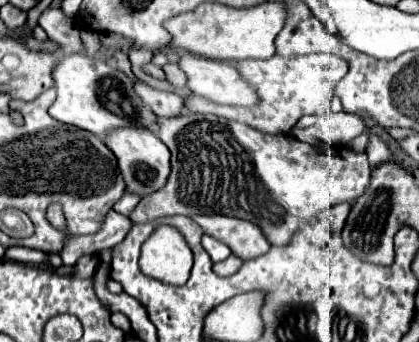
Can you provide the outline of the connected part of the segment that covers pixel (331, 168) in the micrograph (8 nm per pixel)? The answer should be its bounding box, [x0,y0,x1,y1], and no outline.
[131,114,371,246]

